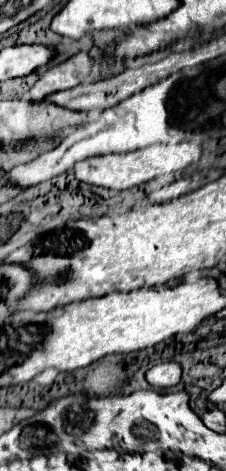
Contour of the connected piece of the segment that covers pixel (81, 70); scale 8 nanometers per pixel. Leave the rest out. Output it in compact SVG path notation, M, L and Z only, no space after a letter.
M79 52L67 58L65 62L47 68L47 72L43 72L39 80L33 84L29 98L33 102L43 102L49 92L57 92L57 90L65 90L81 84L81 80L89 72L91 72L91 60L87 58L85 52Z

